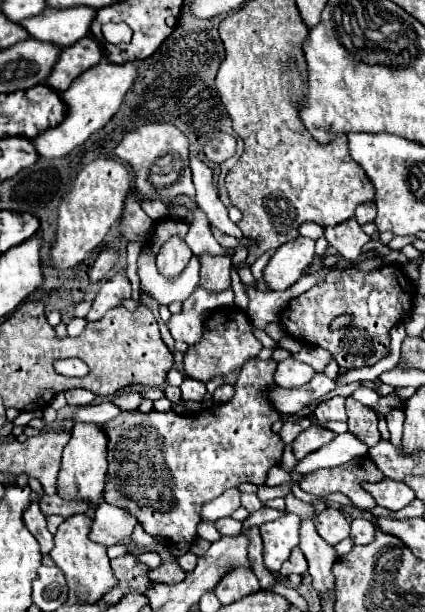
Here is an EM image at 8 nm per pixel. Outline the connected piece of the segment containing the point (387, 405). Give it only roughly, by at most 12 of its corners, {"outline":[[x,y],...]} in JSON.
{"outline":[[380,397],[372,409],[386,417],[394,407],[402,407],[400,397]]}

